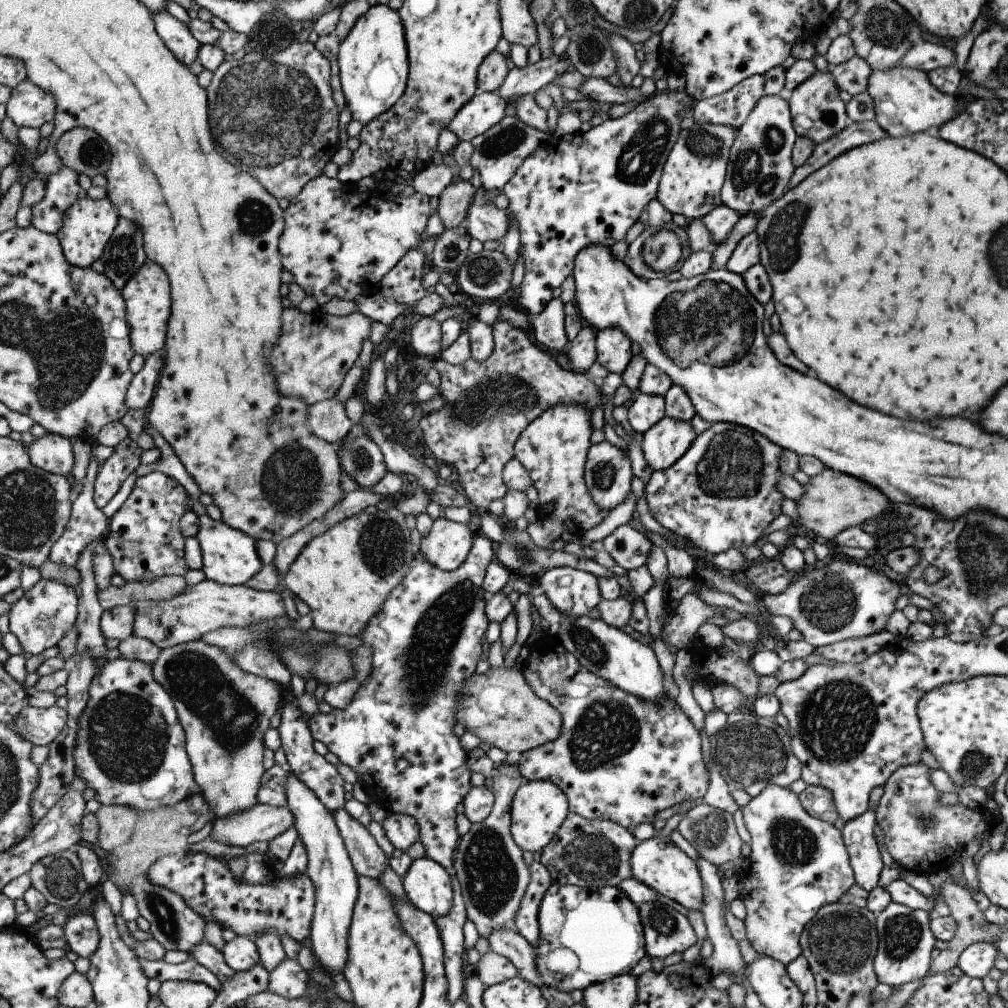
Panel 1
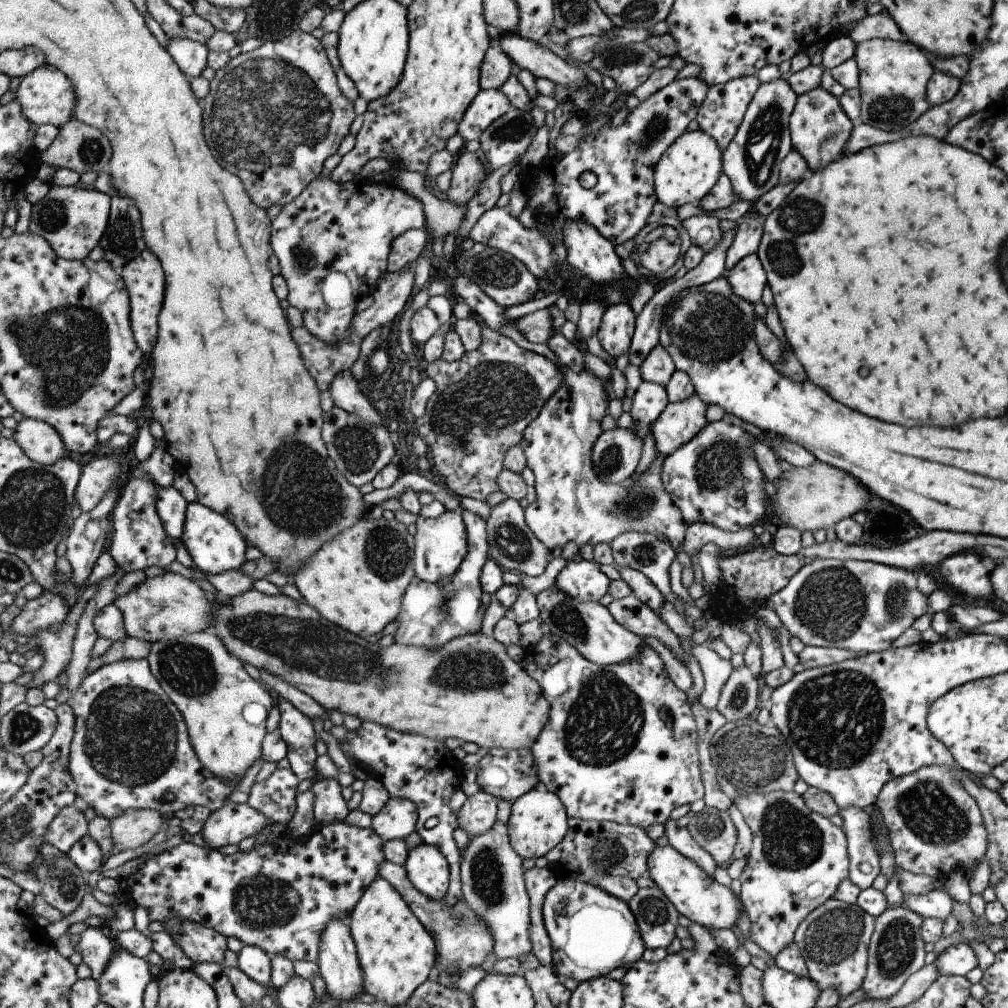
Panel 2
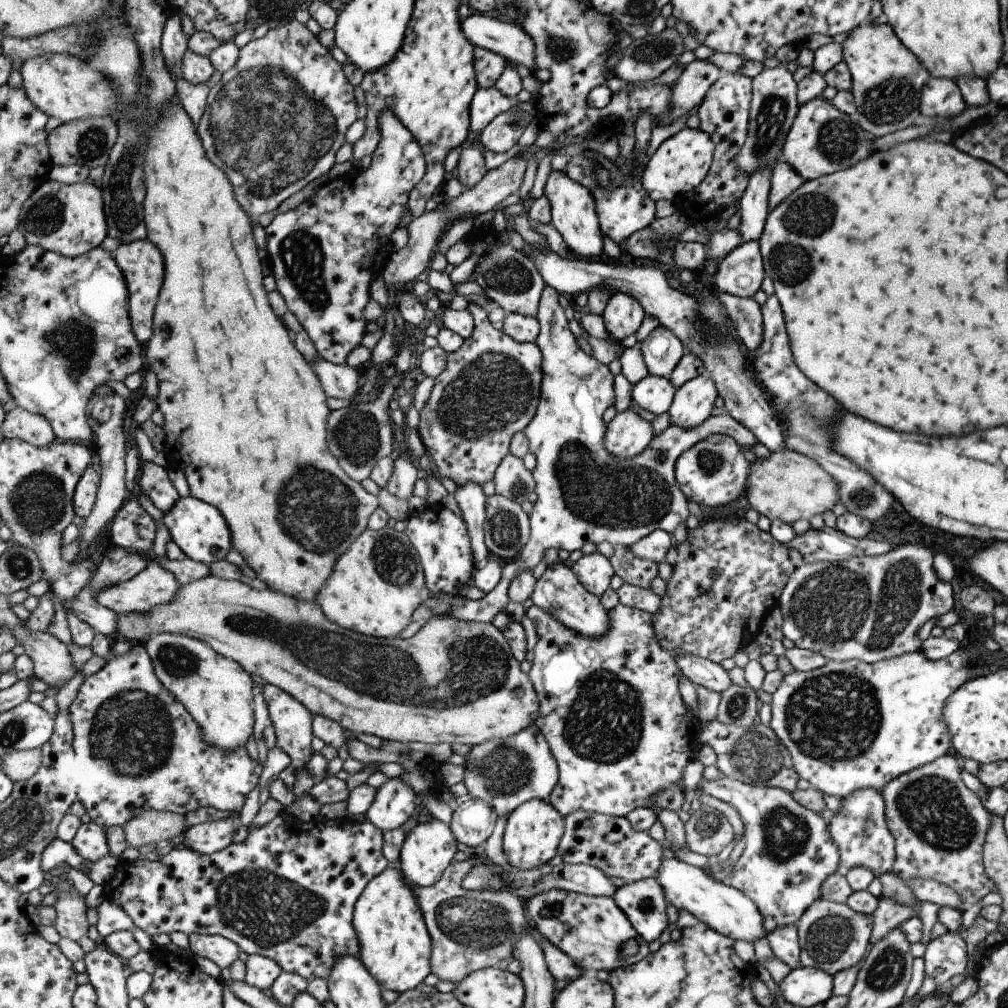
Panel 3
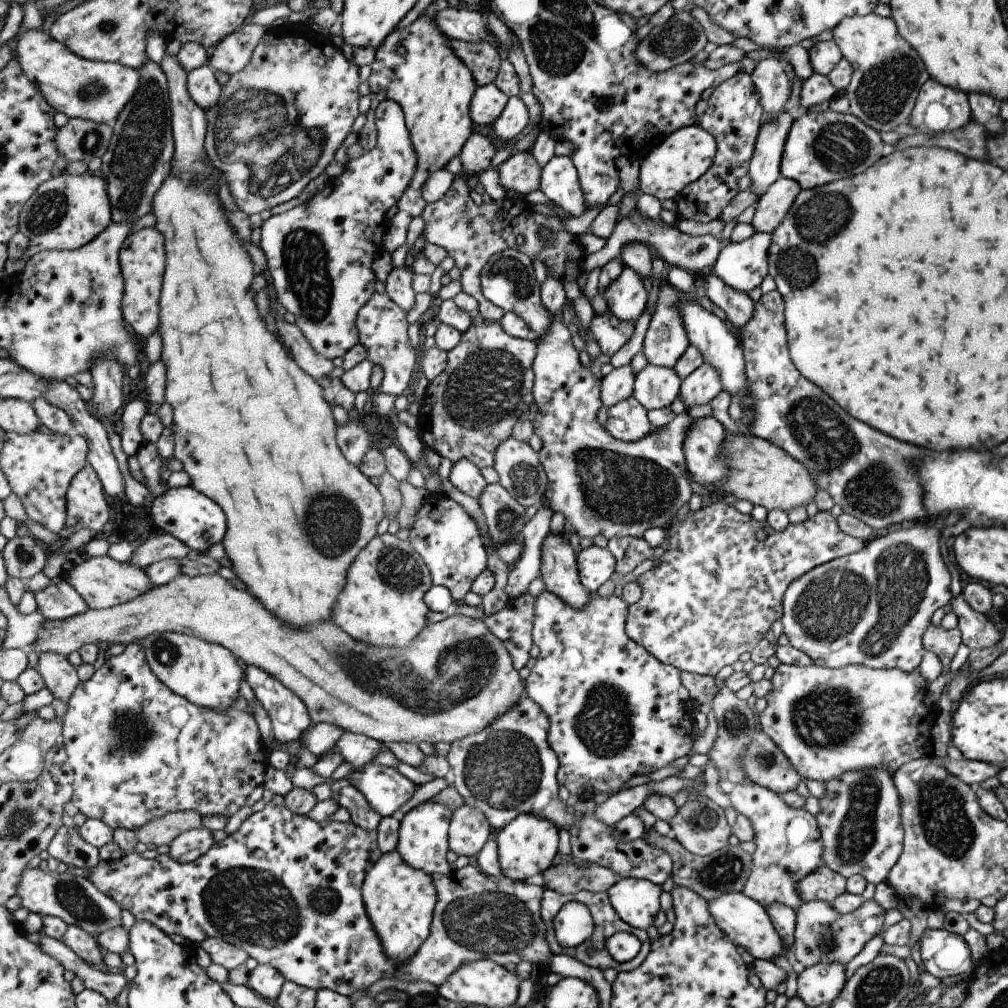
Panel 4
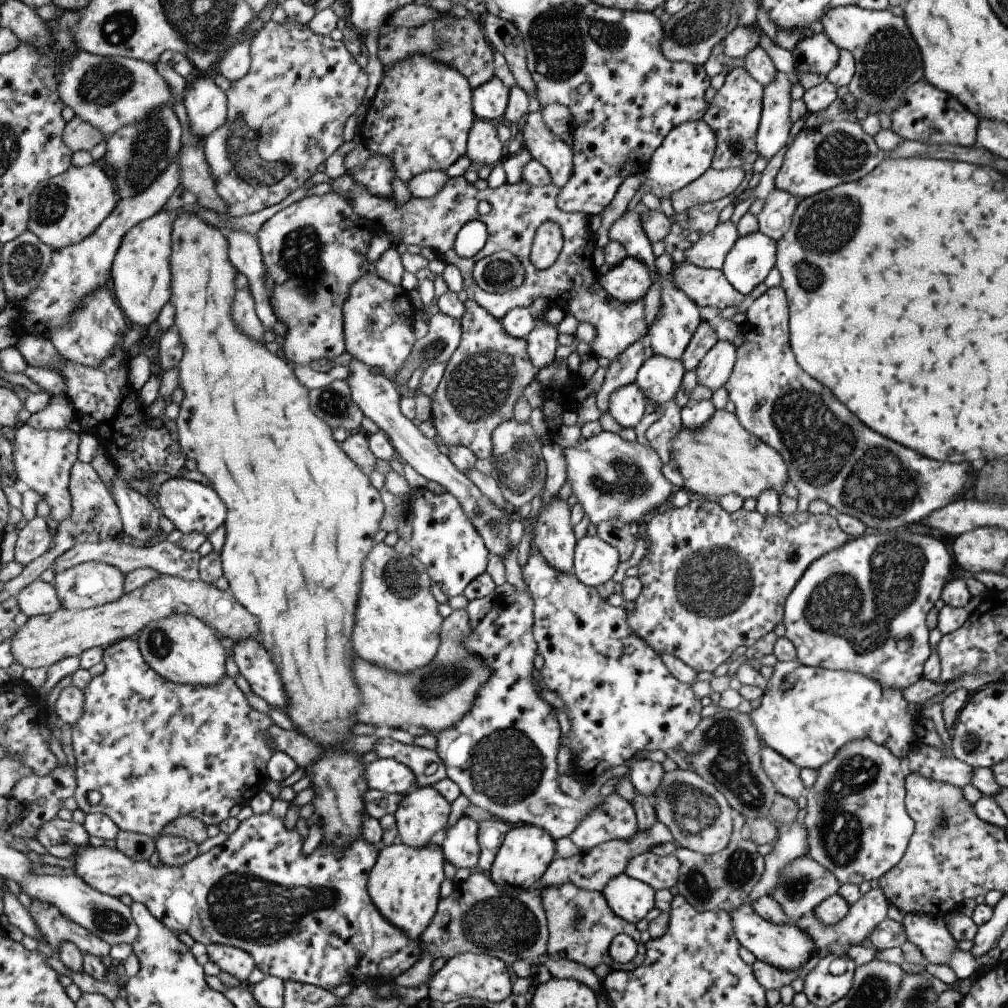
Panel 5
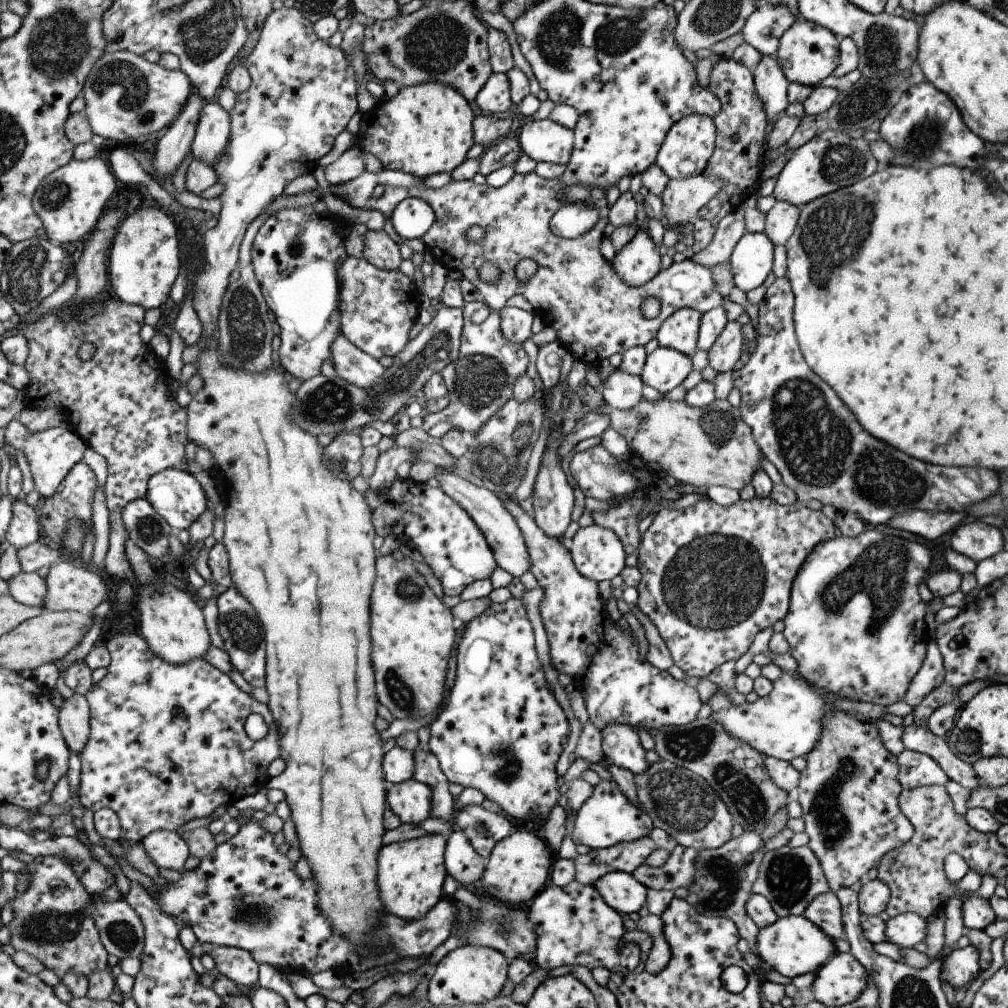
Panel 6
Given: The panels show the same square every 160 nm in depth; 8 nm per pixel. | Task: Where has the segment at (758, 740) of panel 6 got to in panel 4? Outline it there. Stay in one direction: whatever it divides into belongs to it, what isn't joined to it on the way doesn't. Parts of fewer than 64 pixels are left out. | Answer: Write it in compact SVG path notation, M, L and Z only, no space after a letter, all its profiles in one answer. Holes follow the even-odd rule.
M779 663L774 668L774 673L770 678L769 692L764 696L766 706L764 710L757 714L756 721L758 722L759 730L763 731L776 745L779 750L788 758L791 766L800 774L803 779L813 779L825 781L839 778L841 774L848 770L873 768L873 766L885 765L890 773L893 774L902 764L909 761L920 759L930 752L929 730L934 718L937 714L937 706L927 706L924 703L924 698L927 692L927 684L925 679L921 677L919 669L913 669L911 673L903 672L898 668L894 669L872 669L863 665L847 665L836 669L827 667L818 667L810 664L809 666L786 665Z

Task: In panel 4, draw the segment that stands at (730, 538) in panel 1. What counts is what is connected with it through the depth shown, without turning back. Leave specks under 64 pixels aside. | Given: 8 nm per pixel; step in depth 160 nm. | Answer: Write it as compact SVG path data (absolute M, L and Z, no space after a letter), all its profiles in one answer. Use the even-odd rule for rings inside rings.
M711 415L695 418L690 422L682 442L686 470L702 487L714 483L726 468L720 461L724 428Z

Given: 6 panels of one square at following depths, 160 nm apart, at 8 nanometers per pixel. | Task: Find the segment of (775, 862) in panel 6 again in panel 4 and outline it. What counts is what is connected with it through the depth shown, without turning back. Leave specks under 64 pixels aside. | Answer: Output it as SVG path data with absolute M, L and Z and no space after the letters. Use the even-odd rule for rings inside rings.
M821 864L809 875L796 882L796 891L801 903L809 901L830 902L844 891L846 880Z

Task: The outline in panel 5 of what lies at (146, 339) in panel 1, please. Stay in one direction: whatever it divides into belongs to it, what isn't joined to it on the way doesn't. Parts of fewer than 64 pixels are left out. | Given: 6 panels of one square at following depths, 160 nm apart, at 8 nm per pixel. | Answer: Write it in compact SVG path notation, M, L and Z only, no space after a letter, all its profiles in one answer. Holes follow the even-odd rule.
M162 210L136 224L124 236L124 242L117 251L112 266L111 285L118 305L132 325L151 326L159 318L163 306L172 300L173 215L172 212Z

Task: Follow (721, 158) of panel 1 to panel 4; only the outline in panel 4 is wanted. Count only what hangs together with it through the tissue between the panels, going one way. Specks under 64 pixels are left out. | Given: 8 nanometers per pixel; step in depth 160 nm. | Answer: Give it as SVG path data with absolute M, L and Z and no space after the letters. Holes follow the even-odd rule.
M697 123L678 128L657 142L645 158L639 162L638 190L642 194L651 194L658 200L675 199L680 190L697 180L711 164L716 151L716 142L712 134L703 130Z

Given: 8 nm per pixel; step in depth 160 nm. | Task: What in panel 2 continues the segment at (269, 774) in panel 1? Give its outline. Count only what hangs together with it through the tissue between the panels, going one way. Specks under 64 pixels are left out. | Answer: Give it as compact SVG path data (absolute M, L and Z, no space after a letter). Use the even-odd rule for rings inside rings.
M275 769L265 780L255 782L248 803L265 814L273 824L288 826L297 809L297 786L300 779L292 769Z

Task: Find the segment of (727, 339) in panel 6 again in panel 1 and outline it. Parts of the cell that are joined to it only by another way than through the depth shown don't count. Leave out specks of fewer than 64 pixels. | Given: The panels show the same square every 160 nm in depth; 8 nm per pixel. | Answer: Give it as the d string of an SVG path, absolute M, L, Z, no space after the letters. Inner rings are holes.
M665 415L642 435L641 453L652 471L663 471L675 464L696 438L690 424Z

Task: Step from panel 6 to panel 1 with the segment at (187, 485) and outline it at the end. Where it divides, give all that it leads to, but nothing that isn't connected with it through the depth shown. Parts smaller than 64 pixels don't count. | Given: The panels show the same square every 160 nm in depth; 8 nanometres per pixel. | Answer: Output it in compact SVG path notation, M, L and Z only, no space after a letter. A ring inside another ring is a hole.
M205 513L199 517L200 527L195 538L198 540L202 554L202 571L206 578L220 582L222 585L243 585L253 575L256 575L264 568L259 554L257 554L256 539L251 538L242 530L229 526L224 520L213 520Z

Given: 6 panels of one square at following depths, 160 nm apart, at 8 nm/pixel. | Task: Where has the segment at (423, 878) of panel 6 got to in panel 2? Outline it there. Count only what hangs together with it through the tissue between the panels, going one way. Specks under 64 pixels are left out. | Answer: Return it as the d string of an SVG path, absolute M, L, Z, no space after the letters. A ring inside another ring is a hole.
M381 877L367 888L363 898L355 906L350 922L361 968L363 968L365 992L372 995L375 1001L387 1002L389 1006L405 1006L409 1002L409 998L412 998L416 991L433 977L435 962L437 962L434 936L425 929L424 924L413 913L403 896L385 878Z

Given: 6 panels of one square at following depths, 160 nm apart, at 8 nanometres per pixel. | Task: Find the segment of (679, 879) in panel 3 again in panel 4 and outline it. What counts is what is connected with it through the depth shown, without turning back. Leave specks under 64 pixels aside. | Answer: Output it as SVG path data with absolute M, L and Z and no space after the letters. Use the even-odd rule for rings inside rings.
M730 892L708 902L708 909L719 930L737 947L744 948L754 959L772 960L786 952L786 946L772 927L765 909L742 892Z

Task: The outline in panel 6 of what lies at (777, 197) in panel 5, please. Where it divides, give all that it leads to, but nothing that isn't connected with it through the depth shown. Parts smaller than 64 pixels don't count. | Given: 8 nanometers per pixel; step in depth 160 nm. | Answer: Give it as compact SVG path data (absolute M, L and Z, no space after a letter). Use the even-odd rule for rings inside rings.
M776 201L764 214L765 236L773 245L784 245L796 227L800 209L792 204Z

